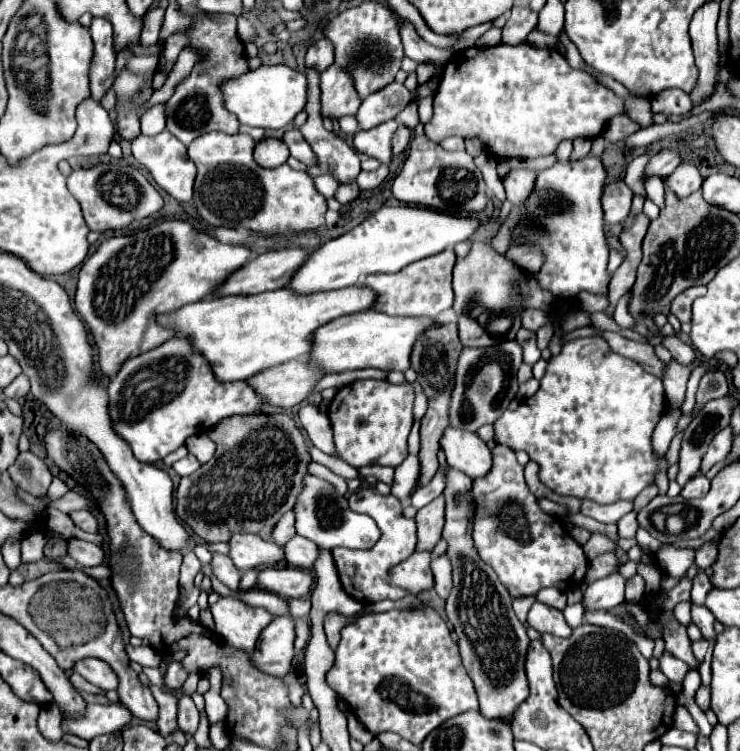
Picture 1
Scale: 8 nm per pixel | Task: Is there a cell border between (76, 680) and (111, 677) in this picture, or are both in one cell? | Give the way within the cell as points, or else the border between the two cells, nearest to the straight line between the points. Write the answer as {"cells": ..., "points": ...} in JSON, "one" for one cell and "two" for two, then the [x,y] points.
{"cells":"two","points":[[72,671],[78,672],[85,680],[87,680],[87,682],[94,684],[96,687],[102,688],[105,693]]}

